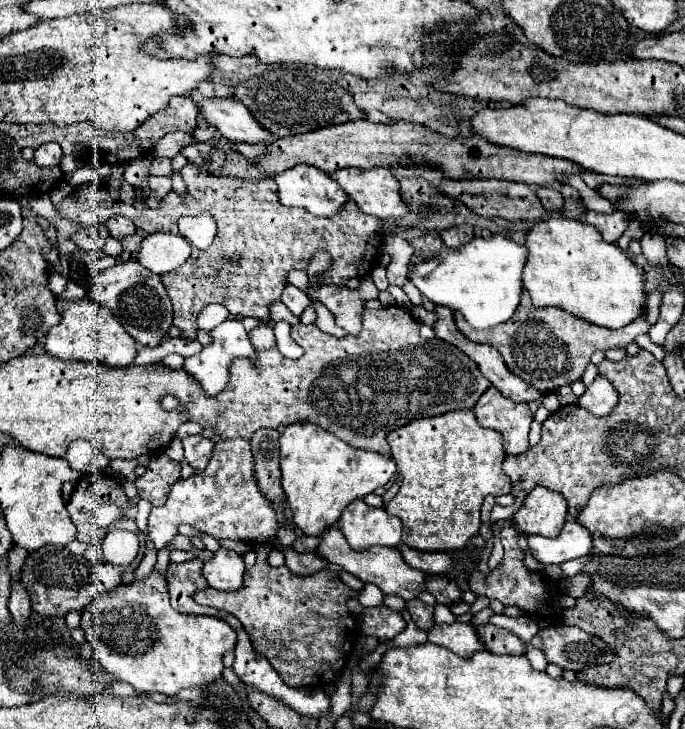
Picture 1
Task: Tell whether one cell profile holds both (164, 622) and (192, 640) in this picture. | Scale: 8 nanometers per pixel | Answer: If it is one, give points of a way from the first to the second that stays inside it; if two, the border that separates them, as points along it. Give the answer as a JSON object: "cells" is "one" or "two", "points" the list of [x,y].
{"cells":"one","points":[[178,624],[192,639]]}

